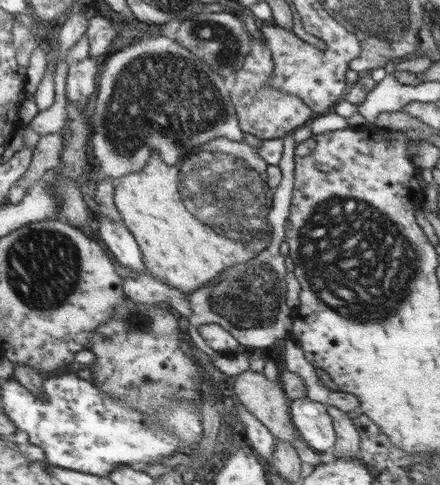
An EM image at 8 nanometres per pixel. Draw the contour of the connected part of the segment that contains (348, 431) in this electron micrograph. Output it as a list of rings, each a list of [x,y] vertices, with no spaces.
[[[327,405],[328,415],[332,417],[334,431],[336,431],[336,444],[332,455],[336,458],[361,459],[362,452],[361,435],[356,431],[353,420],[339,408]]]

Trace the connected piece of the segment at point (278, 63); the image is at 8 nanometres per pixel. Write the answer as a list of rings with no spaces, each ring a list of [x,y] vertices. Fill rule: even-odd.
[[[274,24],[272,26],[262,25],[262,36],[266,46],[272,55],[274,72],[270,76],[270,80],[266,82],[266,85],[287,92],[288,94],[295,94],[298,98],[302,99],[302,102],[312,109],[315,116],[324,115],[328,112],[330,106],[336,105],[345,94],[346,90],[346,71],[349,69],[349,62],[356,58],[361,53],[363,44],[356,39],[355,35],[350,33],[350,40],[356,42],[356,50],[354,52],[348,52],[348,54],[342,52],[340,48],[330,49],[322,51],[318,48],[310,45],[308,42],[300,39],[294,31],[279,27]]]

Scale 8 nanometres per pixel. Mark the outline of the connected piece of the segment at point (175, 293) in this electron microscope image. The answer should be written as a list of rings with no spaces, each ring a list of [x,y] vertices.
[[[148,269],[140,272],[121,272],[125,296],[136,303],[146,305],[172,305],[178,312],[189,318],[191,308],[186,295],[166,281],[154,276]]]

